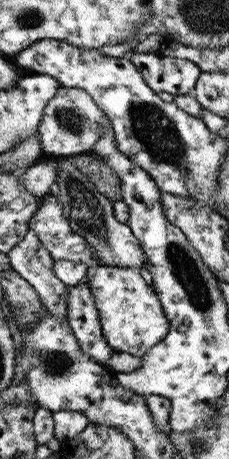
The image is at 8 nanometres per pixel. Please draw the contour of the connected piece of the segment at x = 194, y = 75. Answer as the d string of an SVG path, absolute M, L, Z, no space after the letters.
M157 50L127 52L125 57L142 72L144 80L153 90L175 96L188 94L203 73L195 61L161 56Z

